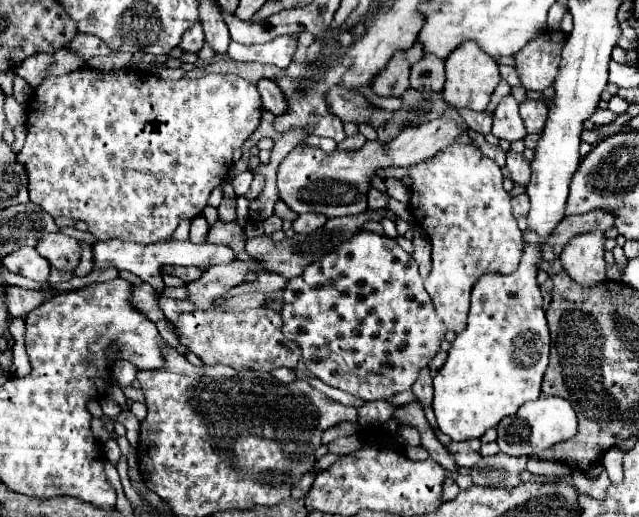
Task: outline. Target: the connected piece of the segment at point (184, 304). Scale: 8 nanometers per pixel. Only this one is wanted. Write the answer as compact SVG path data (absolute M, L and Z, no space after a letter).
M158 295L158 305L164 311L166 319L176 321L176 317L184 311L194 311L194 305L190 305L190 301L180 301L180 299L170 299L164 295Z

